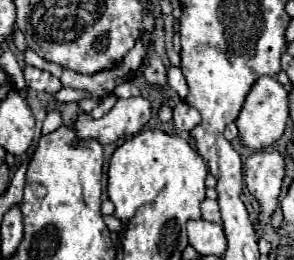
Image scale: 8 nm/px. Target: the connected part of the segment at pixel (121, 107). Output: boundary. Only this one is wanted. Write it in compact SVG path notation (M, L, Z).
M144 97L118 99L108 115L102 119L92 119L82 113L72 125L80 139L98 139L102 145L114 143L120 137L136 135L152 117L152 105Z

